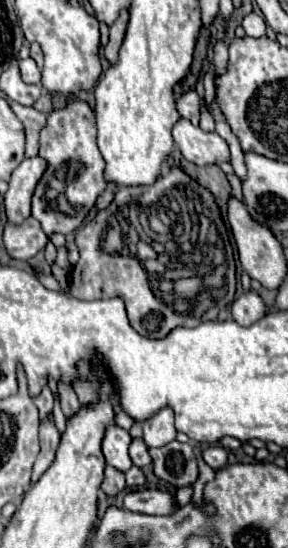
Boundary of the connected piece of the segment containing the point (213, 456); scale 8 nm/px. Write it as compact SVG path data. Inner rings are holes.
M210 445L208 449L202 451L202 455L204 455L204 461L206 461L212 469L222 469L222 467L226 465L226 451L224 451L224 447L220 447L220 445Z

